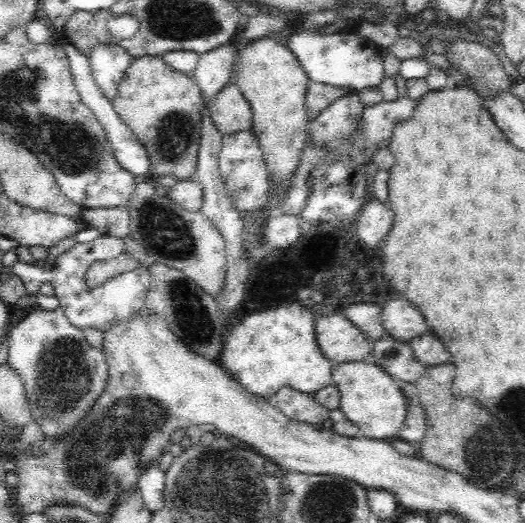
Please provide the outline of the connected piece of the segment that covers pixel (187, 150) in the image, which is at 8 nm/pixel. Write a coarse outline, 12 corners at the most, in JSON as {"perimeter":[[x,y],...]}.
{"perimeter":[[159,55],[133,59],[113,109],[147,181],[197,175],[201,95]]}

